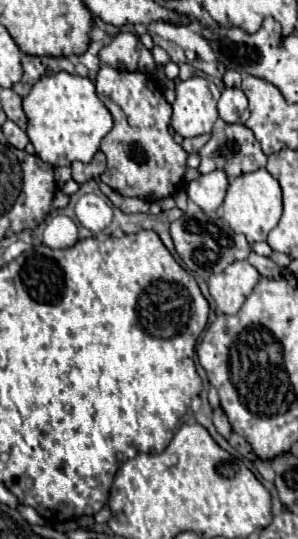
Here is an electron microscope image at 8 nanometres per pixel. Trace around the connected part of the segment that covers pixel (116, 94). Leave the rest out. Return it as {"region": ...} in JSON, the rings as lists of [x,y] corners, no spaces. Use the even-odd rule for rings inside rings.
{"region":[[[103,64],[97,74],[95,86],[97,86],[97,96],[101,98],[101,102],[107,106],[107,110],[113,116],[113,128],[101,142],[101,150],[107,156],[107,170],[101,174],[101,180],[105,184],[109,184],[121,196],[129,196],[129,198],[161,200],[161,198],[173,196],[183,182],[189,154],[169,134],[171,104],[163,98],[161,90],[155,86],[155,82],[147,74],[141,74],[141,72],[117,70],[117,68]]]}

